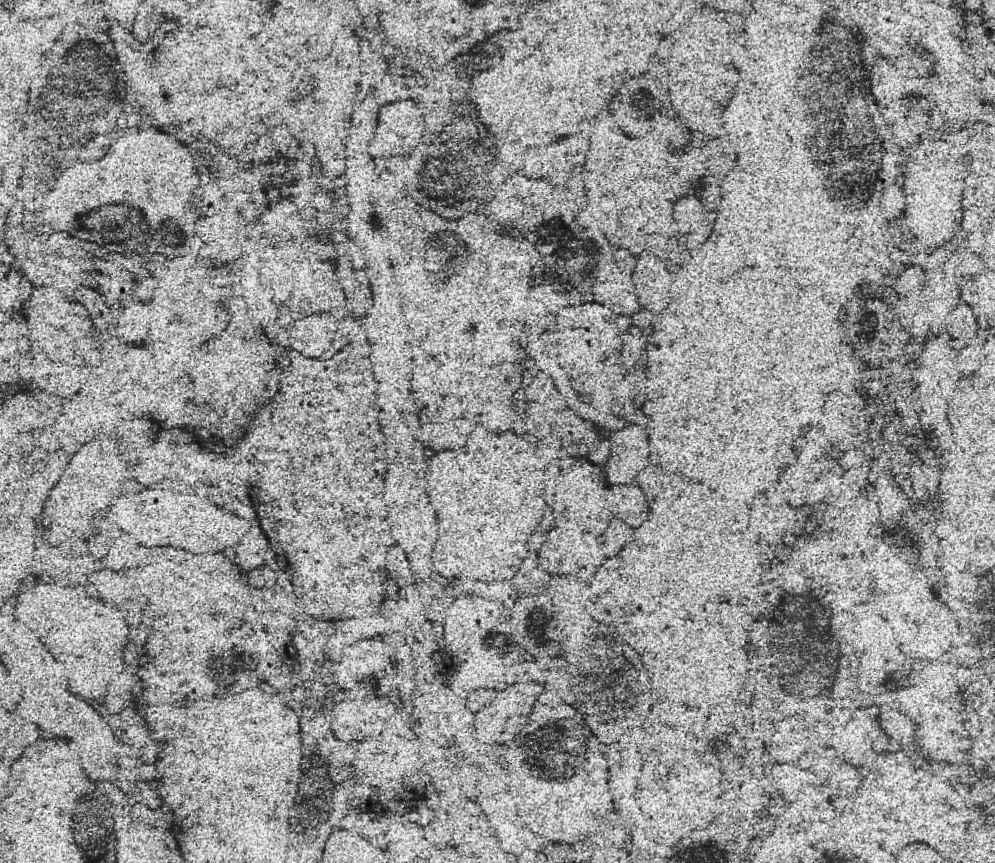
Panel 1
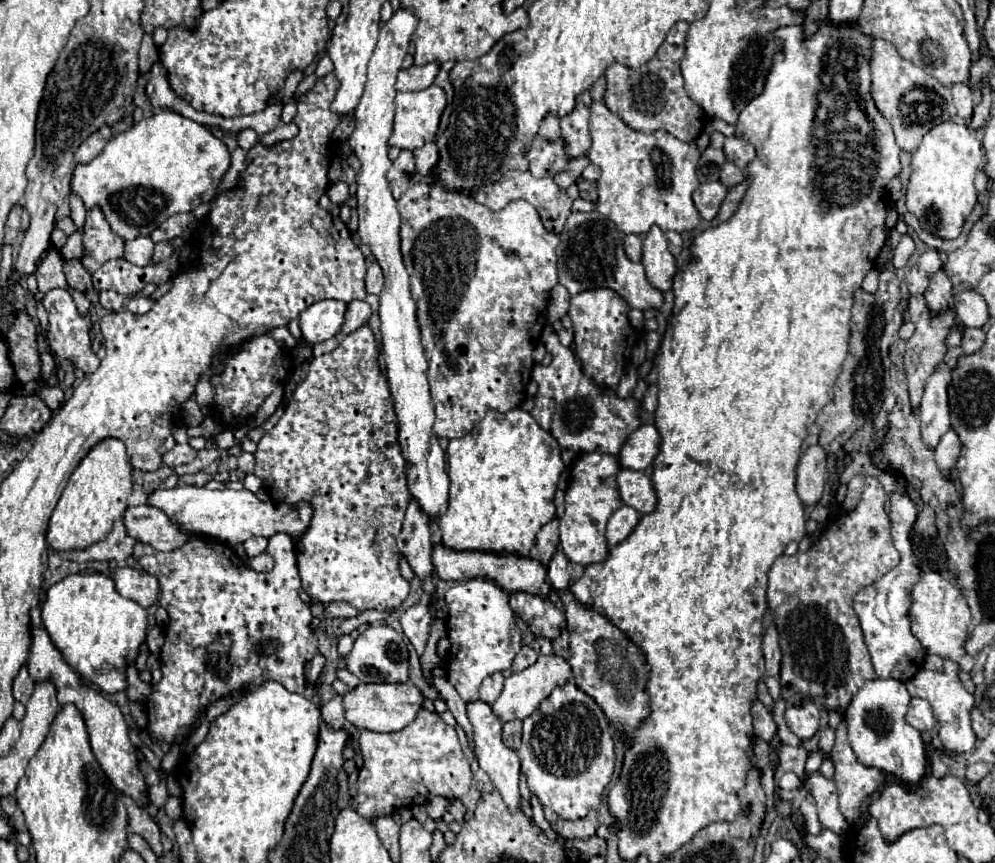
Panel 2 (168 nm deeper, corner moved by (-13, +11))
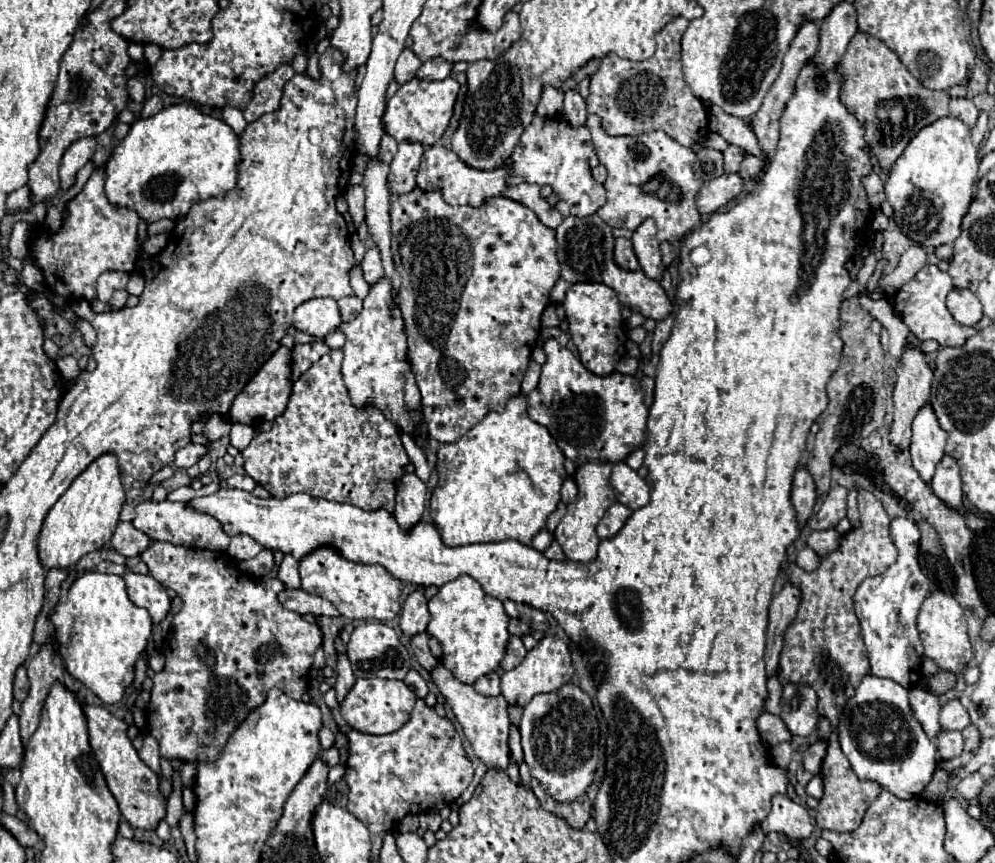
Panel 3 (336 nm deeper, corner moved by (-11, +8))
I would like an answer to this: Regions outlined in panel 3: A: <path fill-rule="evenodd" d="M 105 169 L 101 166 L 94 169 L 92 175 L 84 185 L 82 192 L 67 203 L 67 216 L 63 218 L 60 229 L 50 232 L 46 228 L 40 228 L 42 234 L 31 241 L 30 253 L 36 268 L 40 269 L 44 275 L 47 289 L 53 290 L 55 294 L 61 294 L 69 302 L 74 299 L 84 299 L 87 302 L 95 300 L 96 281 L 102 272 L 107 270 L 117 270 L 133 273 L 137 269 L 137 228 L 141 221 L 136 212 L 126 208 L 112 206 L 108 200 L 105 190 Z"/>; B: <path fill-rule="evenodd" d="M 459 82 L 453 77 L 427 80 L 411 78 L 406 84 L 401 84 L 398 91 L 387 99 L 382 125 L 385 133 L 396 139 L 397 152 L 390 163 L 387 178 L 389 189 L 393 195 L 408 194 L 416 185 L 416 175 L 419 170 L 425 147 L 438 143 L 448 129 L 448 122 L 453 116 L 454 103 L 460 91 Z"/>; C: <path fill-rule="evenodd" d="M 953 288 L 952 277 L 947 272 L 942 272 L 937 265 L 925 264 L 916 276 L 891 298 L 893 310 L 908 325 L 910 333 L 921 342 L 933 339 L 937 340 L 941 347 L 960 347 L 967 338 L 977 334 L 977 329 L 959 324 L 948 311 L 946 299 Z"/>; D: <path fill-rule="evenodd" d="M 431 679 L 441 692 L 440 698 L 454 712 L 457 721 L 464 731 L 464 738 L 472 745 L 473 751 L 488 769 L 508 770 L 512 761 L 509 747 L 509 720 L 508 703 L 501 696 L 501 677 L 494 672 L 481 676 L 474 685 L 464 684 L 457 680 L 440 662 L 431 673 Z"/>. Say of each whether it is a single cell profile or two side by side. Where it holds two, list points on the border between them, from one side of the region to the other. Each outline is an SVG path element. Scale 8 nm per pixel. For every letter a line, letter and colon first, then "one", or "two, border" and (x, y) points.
A: one
B: two, border (398, 143), (402, 141), (417, 142), (424, 147)
C: one
D: two, border (473, 685), (483, 695), (500, 695)

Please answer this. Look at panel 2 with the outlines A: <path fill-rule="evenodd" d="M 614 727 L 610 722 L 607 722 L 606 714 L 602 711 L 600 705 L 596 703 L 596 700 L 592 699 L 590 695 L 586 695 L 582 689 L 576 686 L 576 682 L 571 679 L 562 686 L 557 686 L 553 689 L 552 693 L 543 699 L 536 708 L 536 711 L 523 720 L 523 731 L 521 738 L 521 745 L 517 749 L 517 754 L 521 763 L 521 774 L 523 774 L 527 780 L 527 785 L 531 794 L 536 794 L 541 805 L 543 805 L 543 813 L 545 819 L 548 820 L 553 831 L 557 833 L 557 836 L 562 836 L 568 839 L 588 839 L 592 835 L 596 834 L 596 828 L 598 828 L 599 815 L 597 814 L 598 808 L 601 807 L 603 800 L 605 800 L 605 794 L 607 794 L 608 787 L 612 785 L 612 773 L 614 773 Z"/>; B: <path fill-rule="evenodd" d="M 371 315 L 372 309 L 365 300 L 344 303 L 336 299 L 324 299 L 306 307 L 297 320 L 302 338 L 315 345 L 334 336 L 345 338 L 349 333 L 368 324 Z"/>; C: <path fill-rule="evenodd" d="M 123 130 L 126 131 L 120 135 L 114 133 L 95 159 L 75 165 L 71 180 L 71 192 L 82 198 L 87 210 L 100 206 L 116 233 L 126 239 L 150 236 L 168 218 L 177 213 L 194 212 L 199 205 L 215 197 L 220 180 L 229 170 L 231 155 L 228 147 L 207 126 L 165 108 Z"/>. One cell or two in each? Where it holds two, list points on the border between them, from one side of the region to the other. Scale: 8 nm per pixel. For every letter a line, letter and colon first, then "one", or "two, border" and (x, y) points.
A: two, border (543, 808), (547, 806), (563, 818), (570, 819), (580, 818), (591, 809), (596, 810)
B: two, border (347, 303), (343, 319), (338, 335)
C: one

